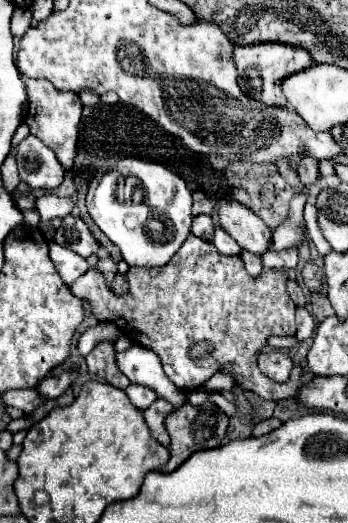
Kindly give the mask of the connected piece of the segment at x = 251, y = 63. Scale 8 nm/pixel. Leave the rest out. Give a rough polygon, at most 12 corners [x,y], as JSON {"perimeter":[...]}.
{"perimeter":[[290,44],[234,48],[248,96],[286,106],[280,78],[312,66]]}

